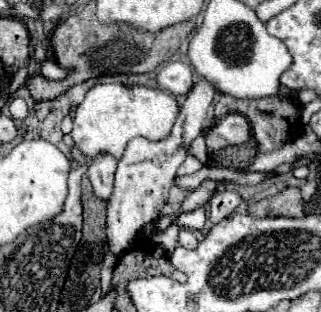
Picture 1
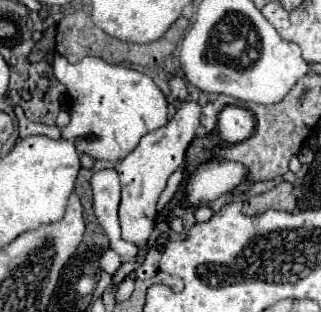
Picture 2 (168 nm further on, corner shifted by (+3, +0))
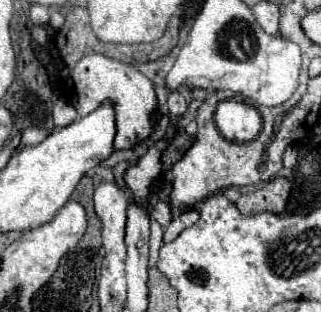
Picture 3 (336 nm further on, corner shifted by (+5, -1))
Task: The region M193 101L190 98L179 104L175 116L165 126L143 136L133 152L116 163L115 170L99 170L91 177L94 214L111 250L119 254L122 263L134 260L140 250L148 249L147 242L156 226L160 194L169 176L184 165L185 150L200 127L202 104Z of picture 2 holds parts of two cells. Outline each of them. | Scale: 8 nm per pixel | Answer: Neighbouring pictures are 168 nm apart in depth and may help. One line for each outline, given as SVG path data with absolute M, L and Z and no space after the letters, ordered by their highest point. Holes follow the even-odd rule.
M190 98L179 104L175 116L165 126L149 132L141 138L139 145L123 160L116 163L116 171L120 178L121 202L119 206L119 222L122 239L137 245L139 249L148 249L149 238L155 228L158 214L158 201L167 180L175 170L184 165L185 150L196 137L200 127L202 104Z
M104 169L94 172L92 186L94 214L109 240L111 250L119 254L122 263L130 262L139 255L139 247L122 239L119 222L121 186L118 172Z

